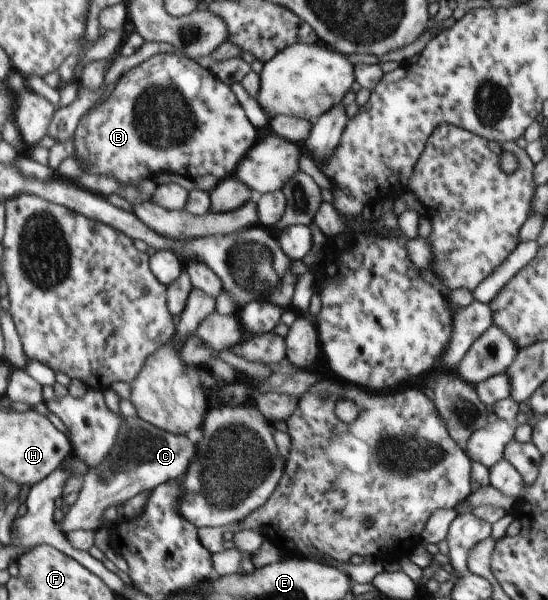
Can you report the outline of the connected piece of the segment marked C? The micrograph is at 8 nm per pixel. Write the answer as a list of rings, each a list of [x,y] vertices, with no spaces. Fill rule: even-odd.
[[[122,417],[116,446],[109,452],[108,459],[93,466],[84,476],[83,488],[76,494],[77,501],[65,514],[59,529],[66,534],[78,529],[98,531],[101,527],[110,528],[110,522],[104,520],[106,508],[117,507],[139,492],[152,490],[166,481],[182,479],[195,455],[195,446],[186,435],[160,430],[140,417]]]

